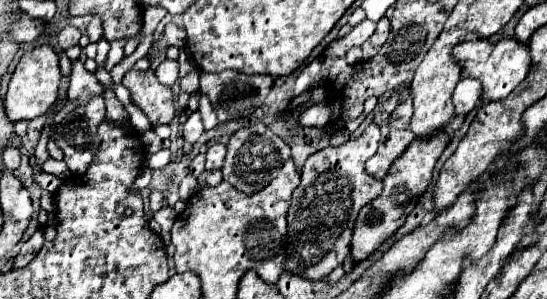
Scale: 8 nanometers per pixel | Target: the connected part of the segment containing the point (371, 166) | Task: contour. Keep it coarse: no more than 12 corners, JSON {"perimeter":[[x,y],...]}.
{"perimeter":[[408,87],[376,105],[378,153],[366,163],[384,179],[390,165],[414,141]]}

